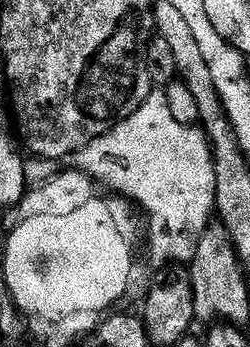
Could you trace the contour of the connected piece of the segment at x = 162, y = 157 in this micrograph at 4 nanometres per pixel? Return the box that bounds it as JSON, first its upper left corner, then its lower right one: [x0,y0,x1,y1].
[74,92,212,261]

